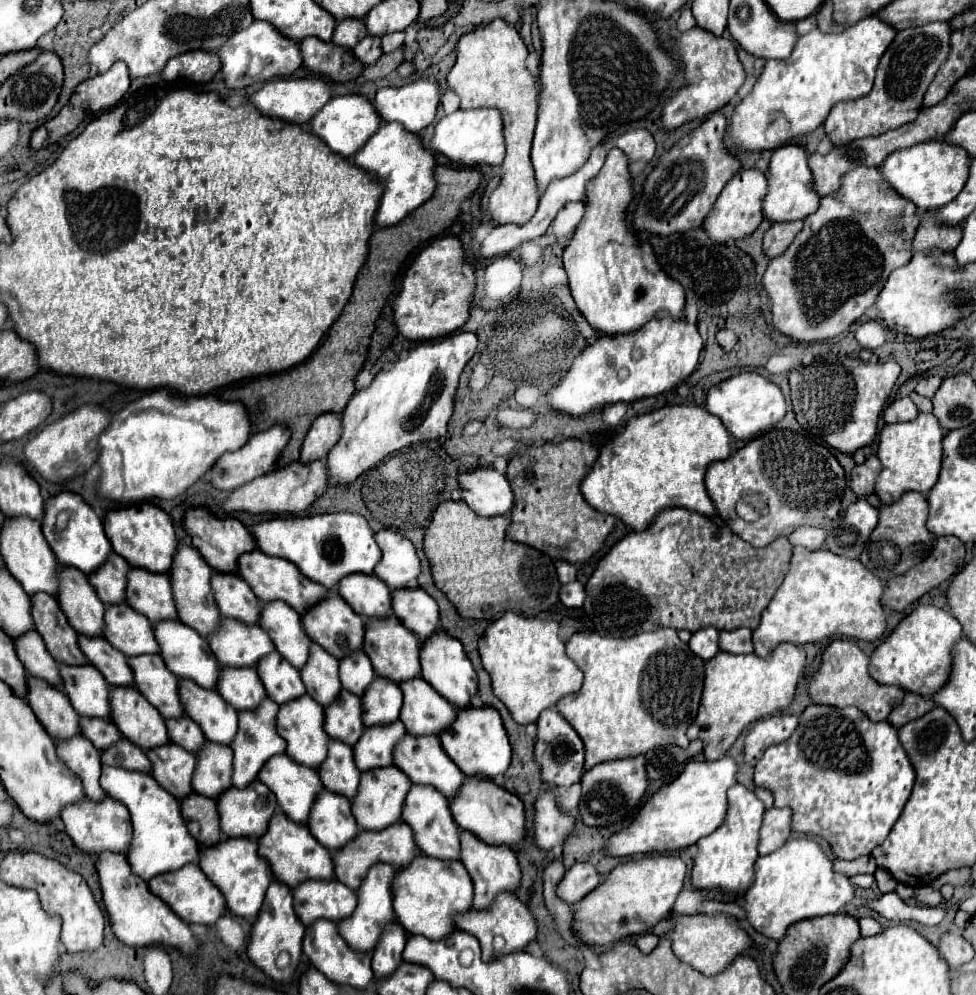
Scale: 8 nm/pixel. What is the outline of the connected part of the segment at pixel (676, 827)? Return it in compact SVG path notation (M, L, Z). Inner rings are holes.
M724 756L714 762L696 762L688 760L680 778L674 782L658 788L638 810L634 820L624 826L622 830L614 832L604 850L608 856L634 856L634 854L664 854L664 852L678 852L696 844L702 836L712 834L726 818L728 798L726 792L732 784L736 784L738 764Z

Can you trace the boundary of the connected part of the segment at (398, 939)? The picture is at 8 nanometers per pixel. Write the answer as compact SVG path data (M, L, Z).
M398 922L386 926L376 950L372 952L372 970L376 970L376 978L390 976L398 964L402 962L402 952L406 946L406 932Z

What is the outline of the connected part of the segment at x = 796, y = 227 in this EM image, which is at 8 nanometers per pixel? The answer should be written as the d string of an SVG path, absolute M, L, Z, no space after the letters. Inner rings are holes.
M802 220L772 224L770 230L764 234L764 252L766 252L766 256L776 258L776 256L784 254L784 250L788 250L790 242L802 230L802 226L804 226Z

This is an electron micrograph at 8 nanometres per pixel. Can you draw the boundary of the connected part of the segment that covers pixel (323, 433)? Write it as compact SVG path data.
M328 412L318 416L304 438L300 462L324 460L332 450L332 446L338 442L340 432L342 432L342 414Z

